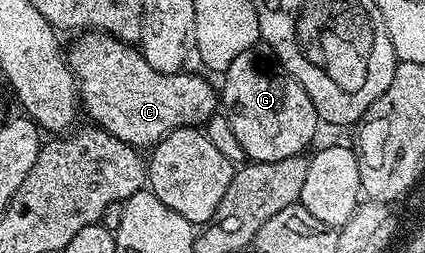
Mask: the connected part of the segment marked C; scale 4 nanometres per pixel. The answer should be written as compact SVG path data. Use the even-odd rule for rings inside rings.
M90 32L85 35L86 42L74 42L68 46L68 61L70 71L78 79L78 97L81 109L91 123L107 130L112 136L124 140L129 146L135 148L153 148L164 136L168 136L173 130L179 130L185 126L195 128L205 127L206 122L219 109L220 98L214 90L198 74L165 74L156 72L152 64L142 55L141 49L135 48L119 38L113 38L110 34Z

